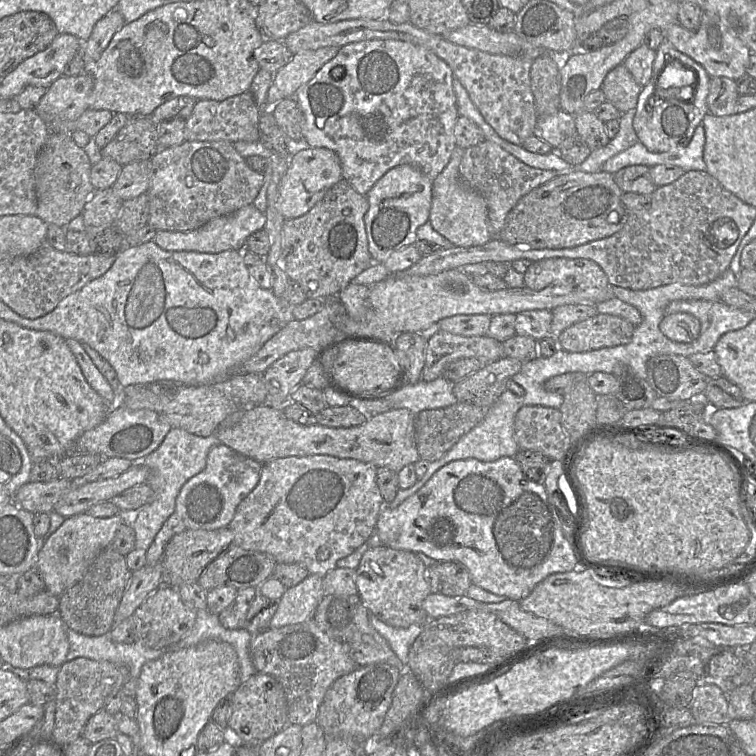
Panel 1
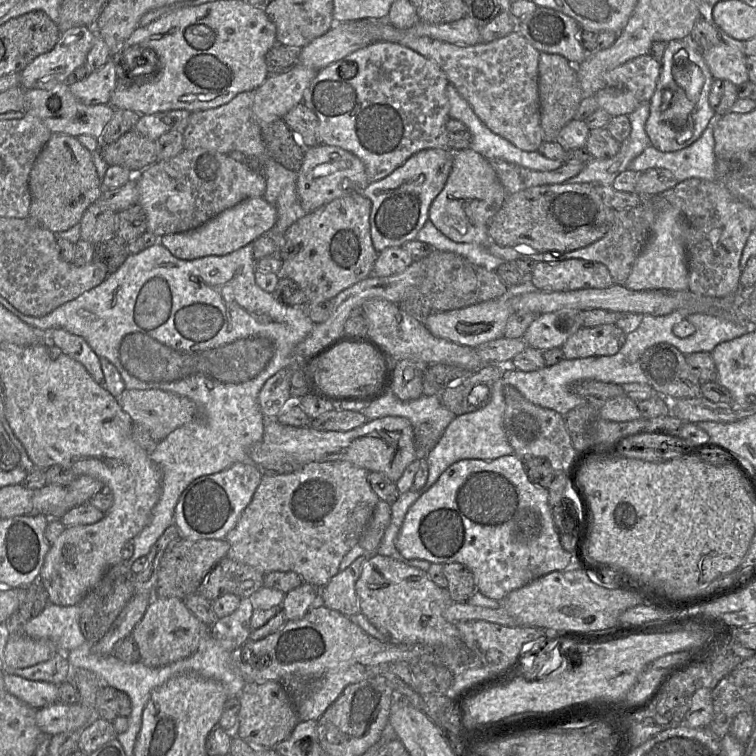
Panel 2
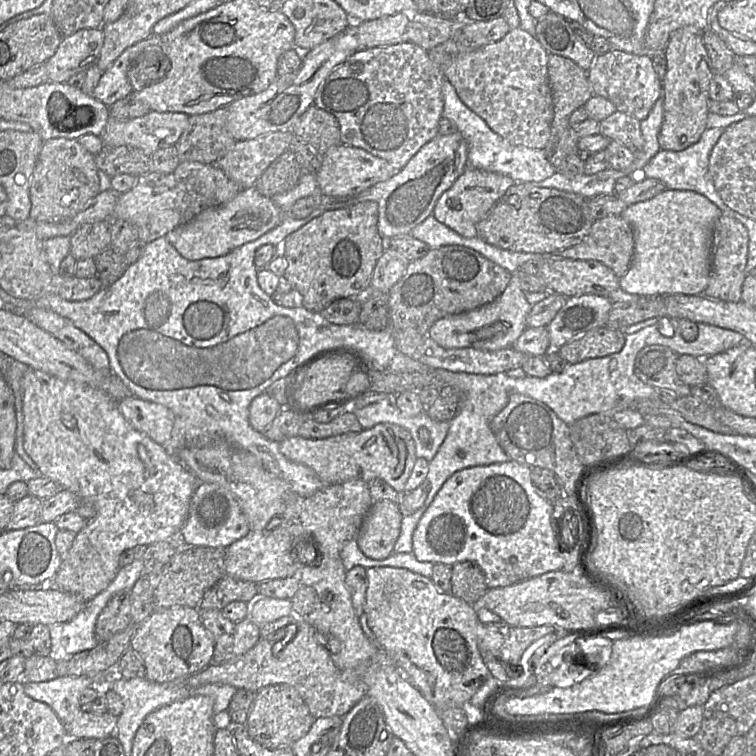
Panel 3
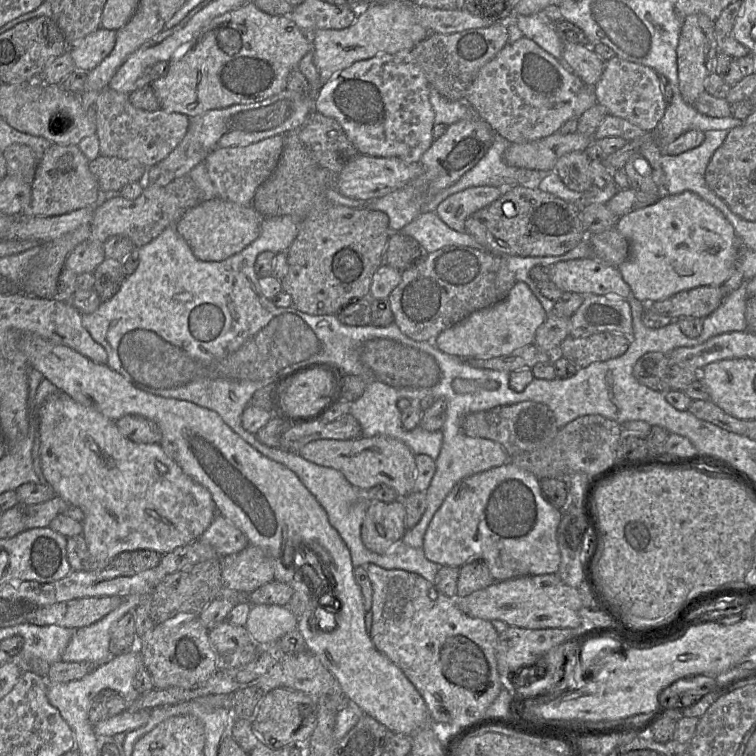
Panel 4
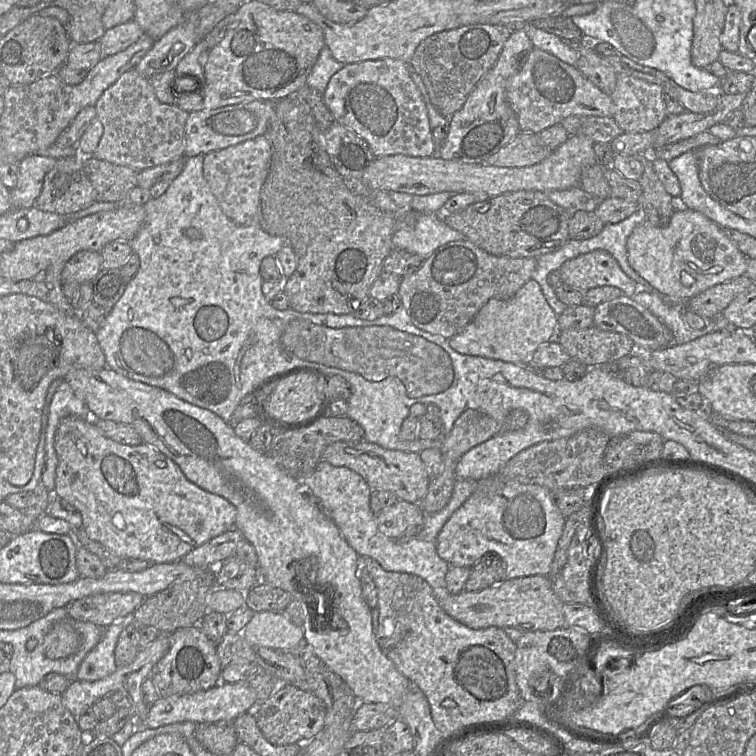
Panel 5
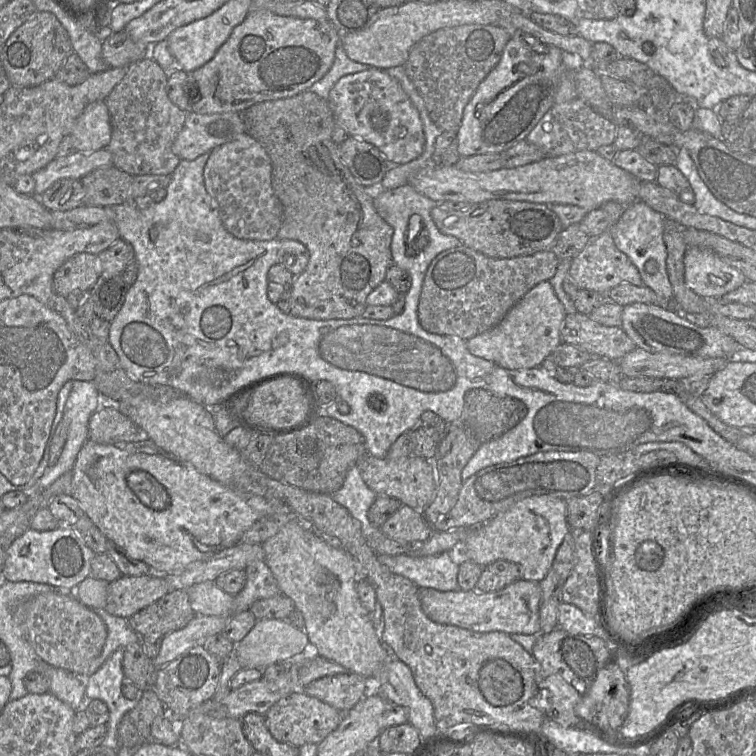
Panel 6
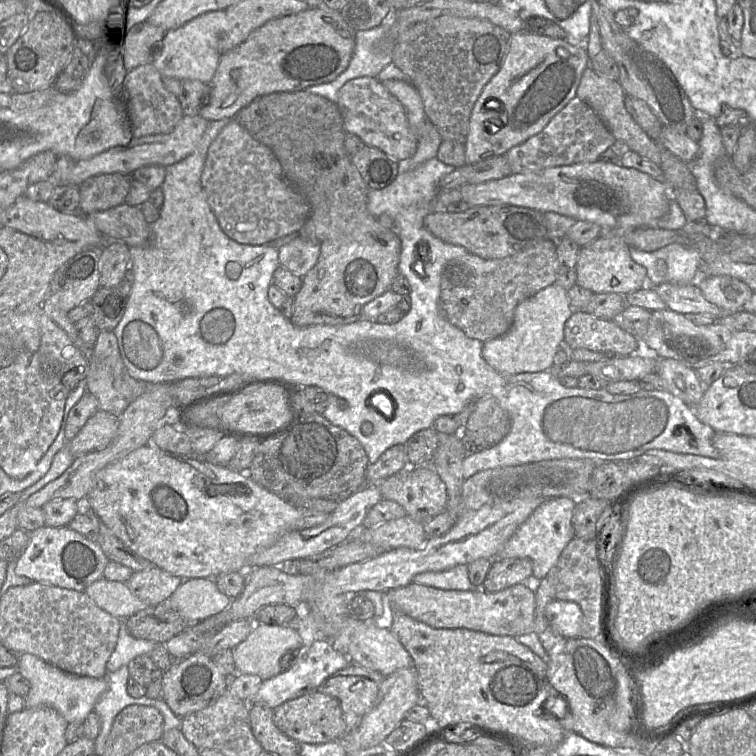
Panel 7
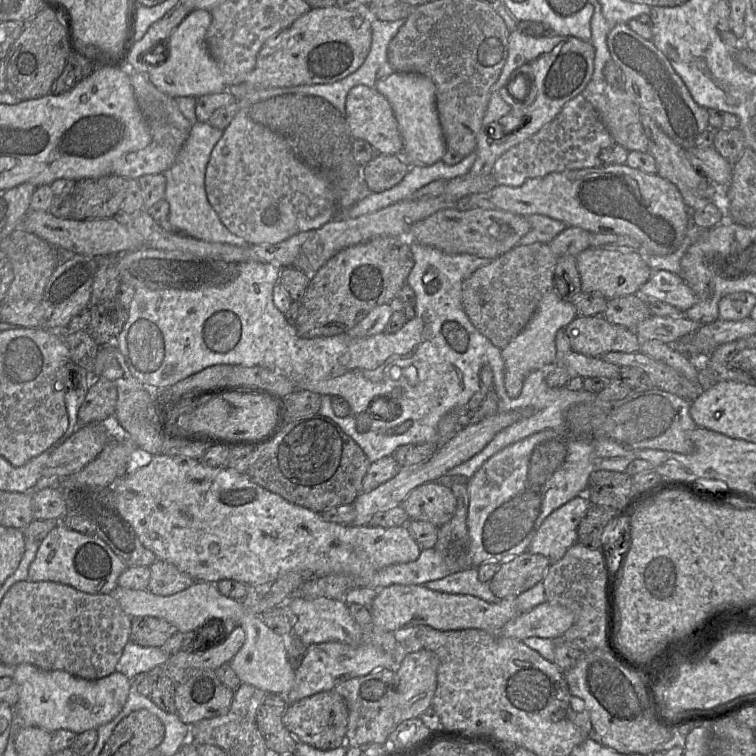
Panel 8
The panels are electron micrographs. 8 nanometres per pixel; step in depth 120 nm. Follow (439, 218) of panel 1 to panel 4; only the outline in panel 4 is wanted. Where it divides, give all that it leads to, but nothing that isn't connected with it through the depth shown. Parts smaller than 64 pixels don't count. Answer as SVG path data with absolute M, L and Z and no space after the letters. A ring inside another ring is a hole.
M496 186L466 188L444 199L435 212L448 227L464 233L466 219L472 213L498 199L504 189Z

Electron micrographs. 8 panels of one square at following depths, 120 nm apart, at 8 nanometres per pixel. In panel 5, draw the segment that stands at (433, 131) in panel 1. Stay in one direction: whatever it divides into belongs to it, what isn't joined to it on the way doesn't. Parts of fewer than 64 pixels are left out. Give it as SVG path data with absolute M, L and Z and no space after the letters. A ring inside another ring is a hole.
M392 58L346 64L331 77L323 93L335 122L364 139L375 157L435 155L427 107L410 71L410 64Z

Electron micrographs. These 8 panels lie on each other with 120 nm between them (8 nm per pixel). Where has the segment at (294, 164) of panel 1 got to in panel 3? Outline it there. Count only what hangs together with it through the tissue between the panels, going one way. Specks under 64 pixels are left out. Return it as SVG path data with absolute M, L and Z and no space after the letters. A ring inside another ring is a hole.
M340 144L330 147L321 155L321 165L314 174L318 186L325 196L347 197L388 180L398 171L386 160L375 157L363 149Z

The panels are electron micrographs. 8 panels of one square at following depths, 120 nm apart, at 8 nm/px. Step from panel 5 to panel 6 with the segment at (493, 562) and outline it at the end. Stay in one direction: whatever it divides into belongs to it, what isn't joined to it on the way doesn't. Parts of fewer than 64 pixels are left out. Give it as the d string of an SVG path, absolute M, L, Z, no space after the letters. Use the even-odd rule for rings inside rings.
M497 560L483 567L474 589L485 593L495 592L519 579L521 579L521 571L517 564L506 560Z

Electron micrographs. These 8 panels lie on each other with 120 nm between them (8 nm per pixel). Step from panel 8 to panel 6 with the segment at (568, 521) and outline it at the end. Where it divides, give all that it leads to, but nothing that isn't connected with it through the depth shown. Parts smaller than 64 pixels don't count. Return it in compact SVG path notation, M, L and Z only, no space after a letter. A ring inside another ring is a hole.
M538 495L538 496L527 497L523 500L515 503L514 505L509 507L504 512L501 512L501 513L497 514L496 516L494 516L493 518L491 518L490 520L480 524L479 526L458 527L458 528L469 528L470 529L470 532L468 533L467 538L462 542L458 542L456 544L456 546L454 547L454 552L455 552L455 555L457 555L458 559L467 559L467 560L473 561L476 564L480 565L481 567L485 567L497 560L506 560L509 562L513 562L519 566L519 569L521 571L521 579L524 579L526 581L534 581L534 582L540 582L541 580L543 580L545 578L545 576L547 575L547 573L552 565L552 562L555 558L555 555L556 555L556 552L557 552L559 546L561 545L566 534L570 531L570 527L567 523L566 500L561 499L559 497L551 497L548 495Z

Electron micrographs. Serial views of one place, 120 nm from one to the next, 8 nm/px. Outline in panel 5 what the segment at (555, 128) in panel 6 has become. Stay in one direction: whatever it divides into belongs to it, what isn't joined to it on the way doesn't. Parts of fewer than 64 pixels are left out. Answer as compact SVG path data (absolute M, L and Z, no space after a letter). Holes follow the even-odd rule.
M569 116L560 124L569 136L585 135L594 143L610 144L612 140L624 133L612 117Z

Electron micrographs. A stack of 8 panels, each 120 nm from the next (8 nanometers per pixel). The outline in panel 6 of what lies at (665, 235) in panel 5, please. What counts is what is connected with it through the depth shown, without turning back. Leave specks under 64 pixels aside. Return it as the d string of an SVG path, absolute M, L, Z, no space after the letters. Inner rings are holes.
M687 247L684 278L686 286L702 298L719 298L747 281L738 269L715 253L698 247Z

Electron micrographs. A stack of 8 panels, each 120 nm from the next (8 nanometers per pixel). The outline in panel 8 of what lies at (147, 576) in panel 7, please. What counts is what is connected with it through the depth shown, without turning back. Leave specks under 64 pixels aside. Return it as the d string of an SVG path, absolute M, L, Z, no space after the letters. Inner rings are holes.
M156 558L150 566L150 579L147 590L157 596L170 596L191 586L195 580L180 572L173 564Z

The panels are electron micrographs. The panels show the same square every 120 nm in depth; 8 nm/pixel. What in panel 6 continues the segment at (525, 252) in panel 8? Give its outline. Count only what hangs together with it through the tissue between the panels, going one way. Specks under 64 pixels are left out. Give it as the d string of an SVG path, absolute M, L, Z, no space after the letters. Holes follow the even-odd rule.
M460 244L454 248L450 248L438 254L433 261L430 263L425 278L423 281L421 294L418 303L418 320L421 327L430 333L438 335L451 335L457 336L461 339L467 341L468 339L475 337L483 332L486 332L496 325L498 325L509 312L509 310L534 286L543 281L549 281L556 273L557 265L559 259L553 250L545 250L541 252L536 252L532 255L519 256L515 258L491 258L488 257L474 249Z

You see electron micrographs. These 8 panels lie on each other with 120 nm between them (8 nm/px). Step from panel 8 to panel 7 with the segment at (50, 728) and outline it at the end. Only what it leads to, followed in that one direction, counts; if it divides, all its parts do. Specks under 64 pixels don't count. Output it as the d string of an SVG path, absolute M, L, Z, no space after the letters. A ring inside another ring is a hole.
M29 653L18 655L18 672L30 683L29 693L25 697L25 708L52 708L68 723L84 722L107 687L105 679L69 674Z

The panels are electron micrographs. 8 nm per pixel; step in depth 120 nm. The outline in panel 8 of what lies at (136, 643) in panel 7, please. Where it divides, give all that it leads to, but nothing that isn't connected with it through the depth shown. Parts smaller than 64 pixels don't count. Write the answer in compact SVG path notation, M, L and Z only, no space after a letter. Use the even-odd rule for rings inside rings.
M129 640L119 658L115 671L125 675L130 680L140 673L147 673L154 667L164 666L170 654L158 647L140 646Z

